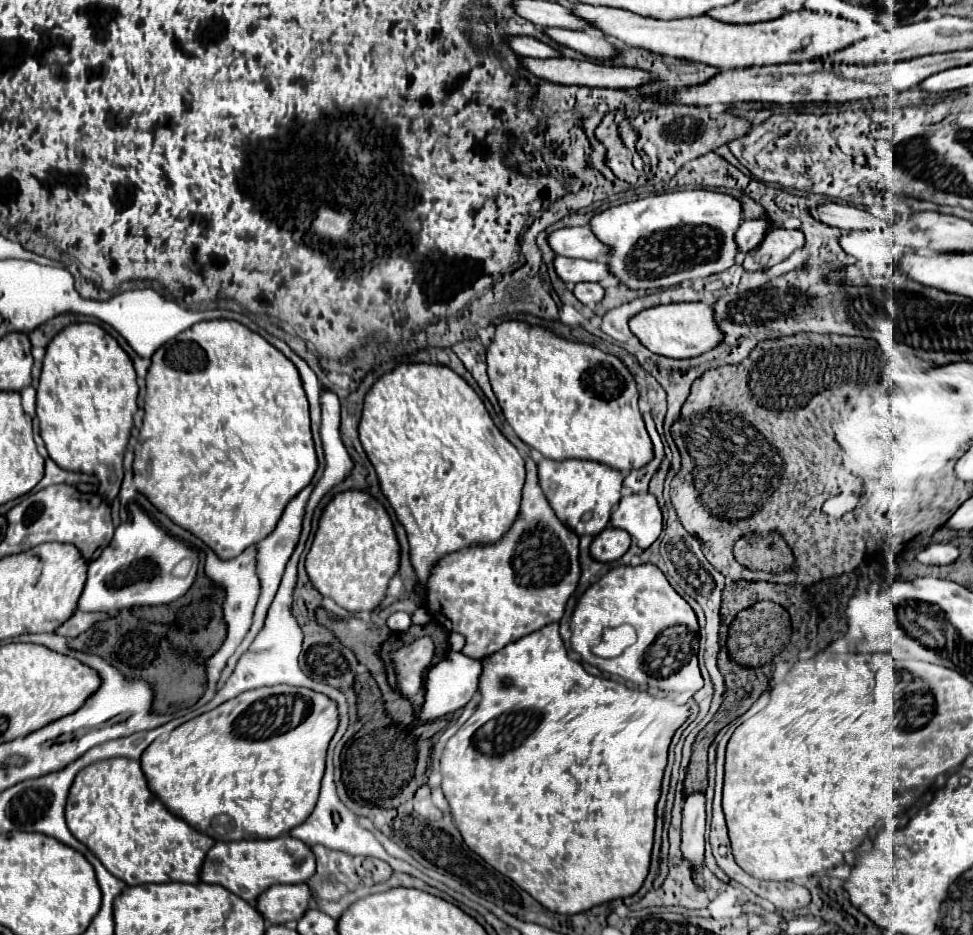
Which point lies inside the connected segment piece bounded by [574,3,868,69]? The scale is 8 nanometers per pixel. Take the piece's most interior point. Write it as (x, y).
(804, 36)

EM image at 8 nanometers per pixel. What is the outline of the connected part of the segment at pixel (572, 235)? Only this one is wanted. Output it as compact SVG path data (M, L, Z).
M568 227L558 229L548 237L550 247L556 255L574 257L574 259L590 259L590 261L604 261L612 249L598 241L590 227Z

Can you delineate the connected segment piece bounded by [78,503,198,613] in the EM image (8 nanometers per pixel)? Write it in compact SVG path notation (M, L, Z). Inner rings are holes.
M132 503L134 513L130 521L124 521L116 527L114 537L110 541L110 549L104 549L104 553L88 565L88 581L80 595L78 609L80 611L120 611L120 609L132 609L136 605L164 605L180 599L186 595L186 591L192 587L196 579L198 569L198 553L188 547L184 541L178 541L170 533L164 533L160 525L144 513L144 509L138 509L136 503ZM146 561L148 565L154 565L158 569L156 577L150 577L148 581L134 581L124 587L116 587L116 573L126 571L130 565Z

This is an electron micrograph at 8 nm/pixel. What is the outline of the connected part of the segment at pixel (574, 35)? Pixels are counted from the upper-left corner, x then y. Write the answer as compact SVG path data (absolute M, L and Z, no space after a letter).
M546 29L546 33L560 45L572 47L584 55L596 59L612 59L616 57L616 47L610 45L604 35L592 31L570 31L570 29Z

